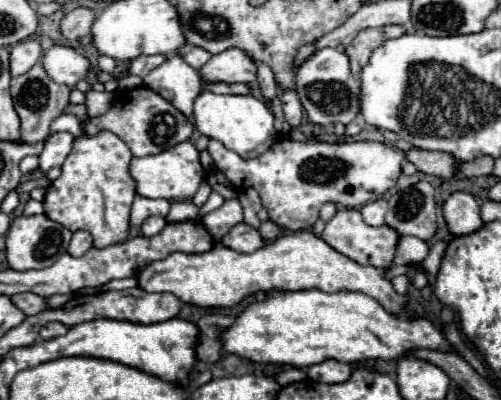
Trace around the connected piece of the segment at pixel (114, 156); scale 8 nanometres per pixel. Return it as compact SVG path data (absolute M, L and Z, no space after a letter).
M69 104L65 114L79 118L83 136L73 140L73 148L63 162L61 176L53 180L45 192L45 214L71 232L87 230L93 236L95 248L125 242L129 236L129 212L135 198L133 178L129 178L129 158L133 158L133 154L113 132L103 130L97 136L89 136L85 132L85 124L91 120L85 104Z

